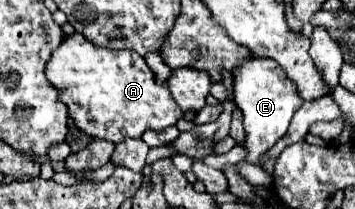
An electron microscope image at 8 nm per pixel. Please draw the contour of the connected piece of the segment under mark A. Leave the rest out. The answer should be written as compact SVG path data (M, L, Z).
M73 33L61 41L53 51L47 63L49 83L59 91L59 101L69 107L69 117L75 121L75 127L93 139L105 139L111 143L121 143L125 137L141 137L147 129L163 131L183 119L185 113L173 101L169 87L157 85L153 71L147 67L145 59L133 51L113 51L89 43L81 33Z

